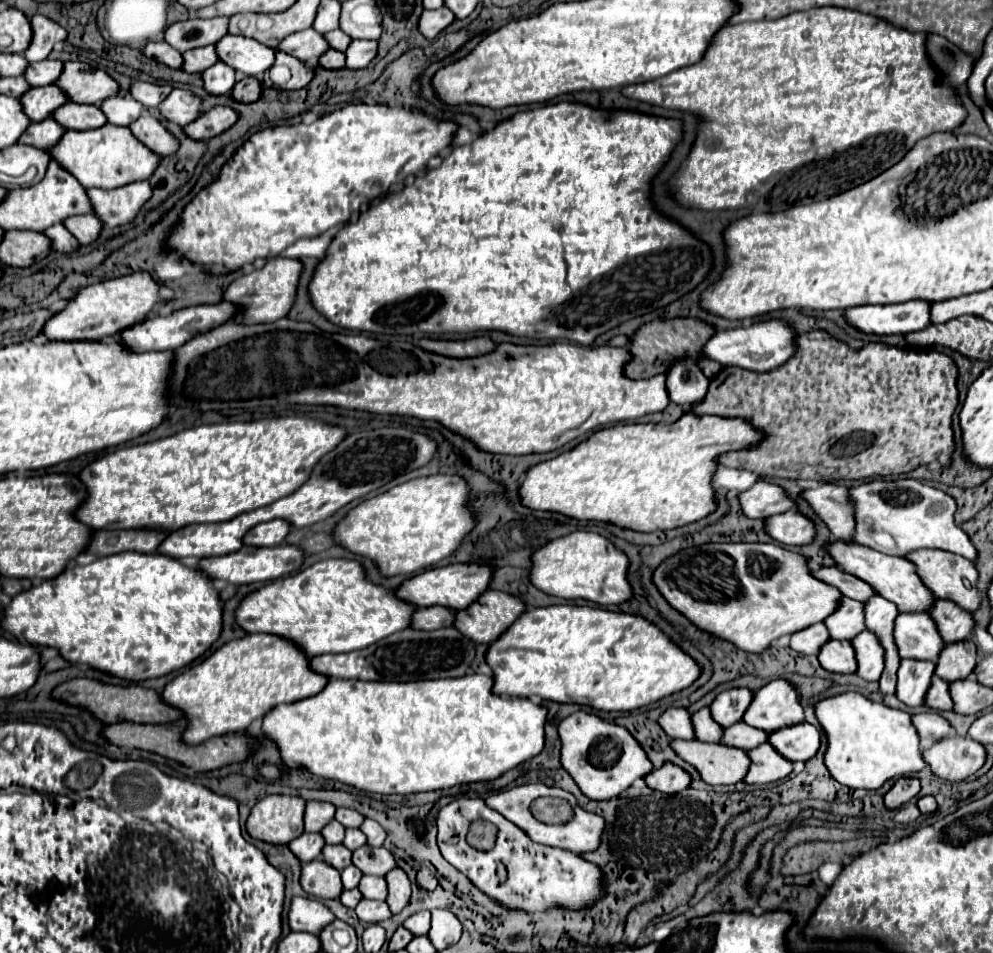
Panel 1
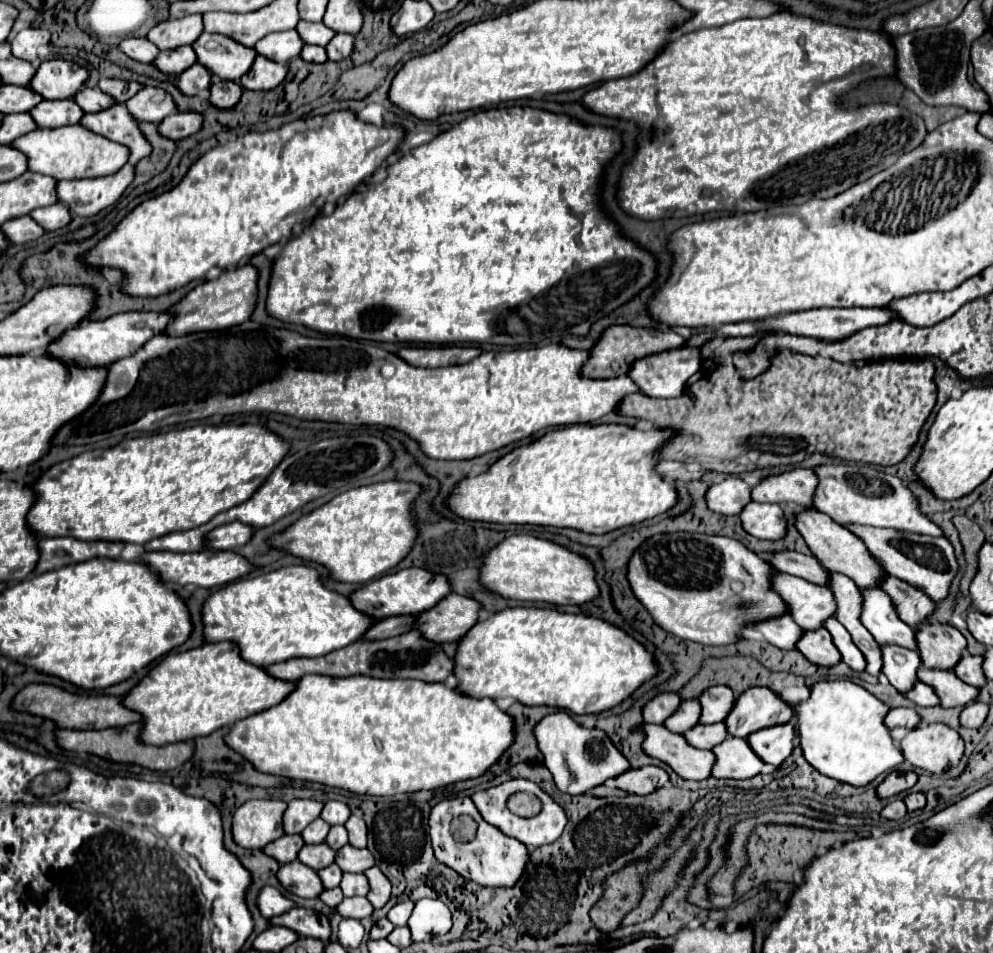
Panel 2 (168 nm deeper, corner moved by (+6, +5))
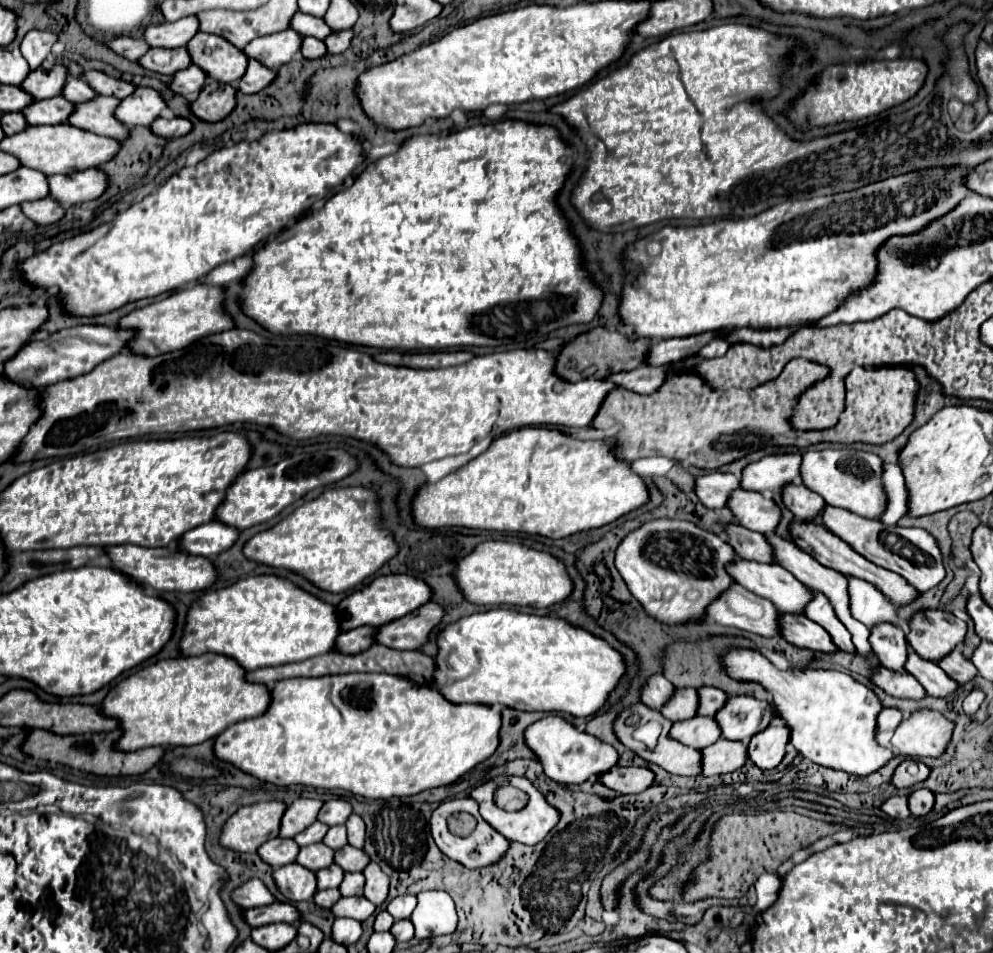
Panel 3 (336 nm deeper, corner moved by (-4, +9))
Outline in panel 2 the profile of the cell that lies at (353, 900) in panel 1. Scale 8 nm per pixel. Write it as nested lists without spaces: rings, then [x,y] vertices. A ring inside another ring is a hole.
[[[335,887],[335,889],[323,891],[323,893],[319,895],[319,899],[321,899],[325,905],[329,905],[329,907],[337,907],[337,905],[343,901],[343,895],[341,895],[341,889]]]

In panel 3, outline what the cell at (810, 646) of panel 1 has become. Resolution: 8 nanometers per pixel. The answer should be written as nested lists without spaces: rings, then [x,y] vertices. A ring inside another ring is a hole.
[[[729,587],[717,601],[707,607],[707,619],[719,625],[737,627],[761,637],[777,637],[781,611],[745,587]]]

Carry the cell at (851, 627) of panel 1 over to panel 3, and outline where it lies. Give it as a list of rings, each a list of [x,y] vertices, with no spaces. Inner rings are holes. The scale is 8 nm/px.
[[[737,559],[727,567],[727,571],[745,589],[755,591],[765,599],[771,599],[781,613],[803,615],[803,607],[807,607],[813,595],[813,591],[805,583],[799,583],[799,579],[791,575],[791,571],[775,563],[765,565]]]

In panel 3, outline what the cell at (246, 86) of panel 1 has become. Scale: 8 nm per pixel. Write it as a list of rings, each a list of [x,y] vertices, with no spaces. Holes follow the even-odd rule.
[[[207,79],[197,101],[191,103],[191,111],[203,121],[225,119],[235,107],[237,89],[229,83],[217,83],[217,79]]]

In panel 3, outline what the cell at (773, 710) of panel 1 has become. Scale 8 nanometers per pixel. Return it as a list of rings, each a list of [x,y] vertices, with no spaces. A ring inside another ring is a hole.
[[[749,695],[731,697],[725,707],[715,715],[723,737],[733,741],[749,741],[755,733],[763,731],[775,717],[777,711],[771,703],[751,699]]]

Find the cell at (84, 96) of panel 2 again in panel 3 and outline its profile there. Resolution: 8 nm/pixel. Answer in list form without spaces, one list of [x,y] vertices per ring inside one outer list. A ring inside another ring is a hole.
[[[69,77],[65,87],[63,87],[63,93],[61,93],[65,99],[69,99],[71,103],[85,103],[87,99],[95,99],[97,93],[91,91],[89,83],[83,81],[83,79],[75,79],[75,77]]]

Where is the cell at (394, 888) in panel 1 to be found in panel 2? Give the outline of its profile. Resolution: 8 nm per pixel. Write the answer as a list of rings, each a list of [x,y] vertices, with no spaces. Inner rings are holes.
[[[371,867],[365,871],[367,879],[369,879],[369,893],[367,899],[371,901],[371,905],[375,909],[381,909],[389,897],[391,897],[391,887],[389,887],[389,879],[385,879],[385,875],[381,873],[379,867]]]

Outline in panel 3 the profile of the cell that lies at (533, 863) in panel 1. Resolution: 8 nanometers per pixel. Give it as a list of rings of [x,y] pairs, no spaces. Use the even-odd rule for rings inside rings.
[[[463,797],[463,799],[451,799],[451,801],[445,801],[441,803],[435,811],[433,811],[433,817],[431,817],[431,835],[437,843],[437,847],[453,861],[459,861],[463,863],[467,869],[479,869],[479,867],[489,867],[491,863],[497,863],[499,859],[503,859],[503,855],[507,855],[509,847],[511,847],[511,841],[507,841],[507,837],[499,835],[499,831],[495,831],[491,825],[487,825],[483,821],[483,817],[479,815],[479,807],[477,803],[471,799],[471,797]],[[455,811],[467,811],[471,813],[475,819],[477,819],[477,829],[469,835],[469,837],[457,837],[449,831],[447,827],[447,819],[455,813]]]

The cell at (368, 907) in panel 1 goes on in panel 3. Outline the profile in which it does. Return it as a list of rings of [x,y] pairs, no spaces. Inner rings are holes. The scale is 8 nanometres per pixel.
[[[343,897],[331,907],[335,917],[351,917],[359,921],[365,921],[369,915],[375,913],[375,909],[377,907],[371,905],[367,897]]]

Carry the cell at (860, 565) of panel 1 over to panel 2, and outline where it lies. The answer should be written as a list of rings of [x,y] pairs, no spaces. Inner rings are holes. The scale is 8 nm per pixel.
[[[803,509],[795,513],[795,527],[803,535],[807,547],[823,567],[851,577],[857,583],[857,587],[877,587],[877,579],[881,579],[881,573],[885,571],[881,571],[881,565],[869,555],[869,551],[865,551],[865,545],[861,543],[861,539],[857,539],[851,531],[847,531],[839,523],[833,523],[829,515],[817,509],[807,509],[807,511]]]

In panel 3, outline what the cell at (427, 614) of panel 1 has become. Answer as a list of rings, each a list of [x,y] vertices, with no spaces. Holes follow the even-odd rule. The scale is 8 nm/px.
[[[363,625],[363,627],[357,627],[357,629],[345,631],[345,633],[339,635],[335,649],[343,651],[343,653],[365,651],[367,647],[371,647],[375,643],[377,631],[379,631],[377,627],[369,627],[369,625]]]

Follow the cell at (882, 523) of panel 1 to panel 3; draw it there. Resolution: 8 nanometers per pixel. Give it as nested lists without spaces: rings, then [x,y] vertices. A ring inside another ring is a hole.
[[[825,449],[807,451],[801,463],[803,485],[819,493],[827,505],[841,507],[867,519],[879,519],[885,509],[883,491],[883,461],[875,453],[855,449]]]

